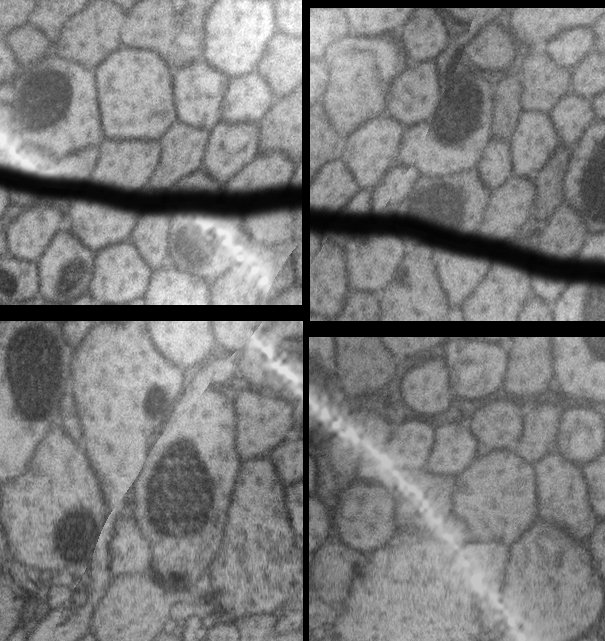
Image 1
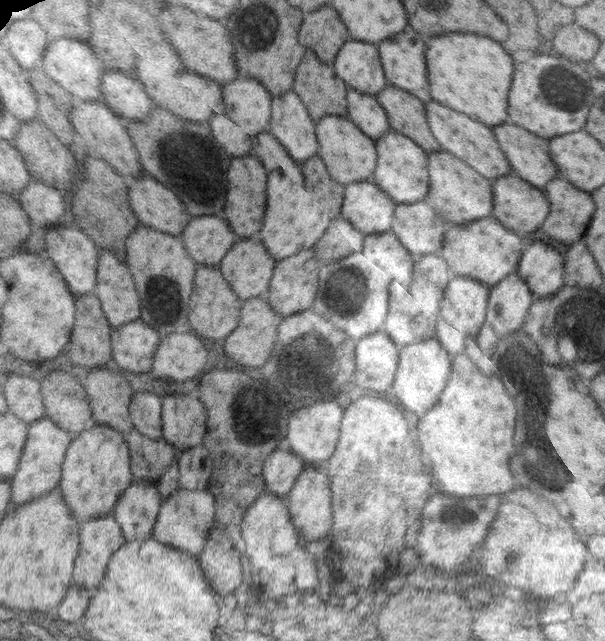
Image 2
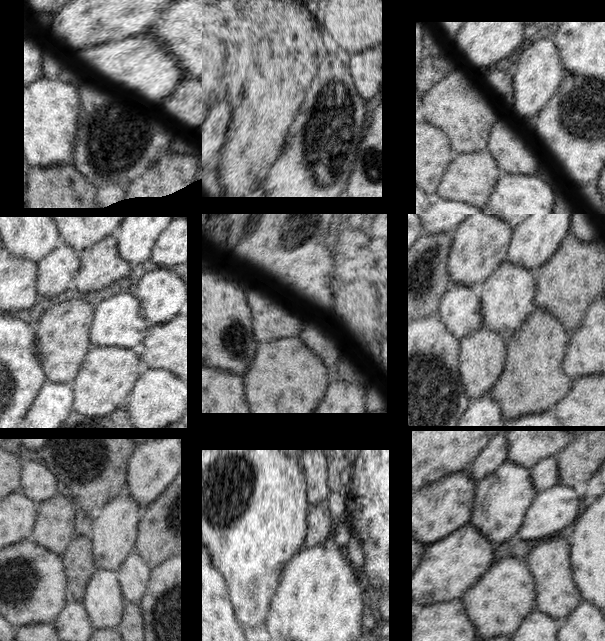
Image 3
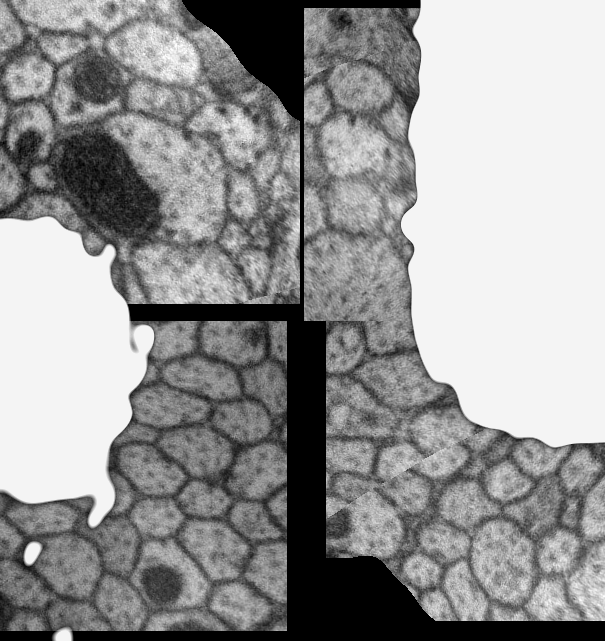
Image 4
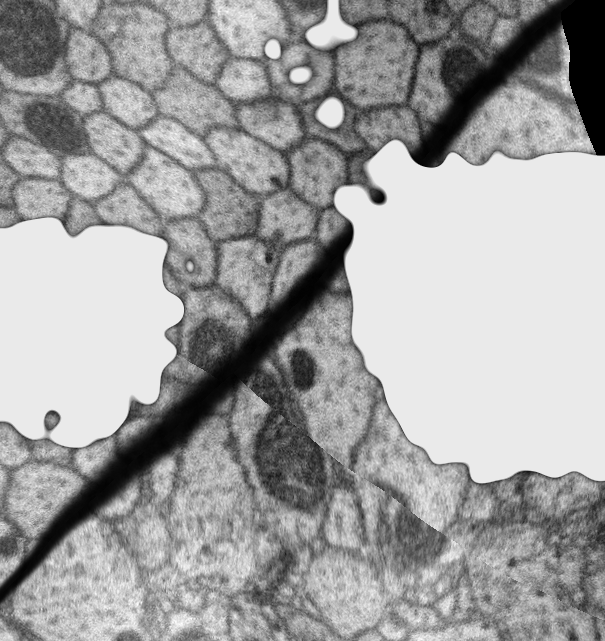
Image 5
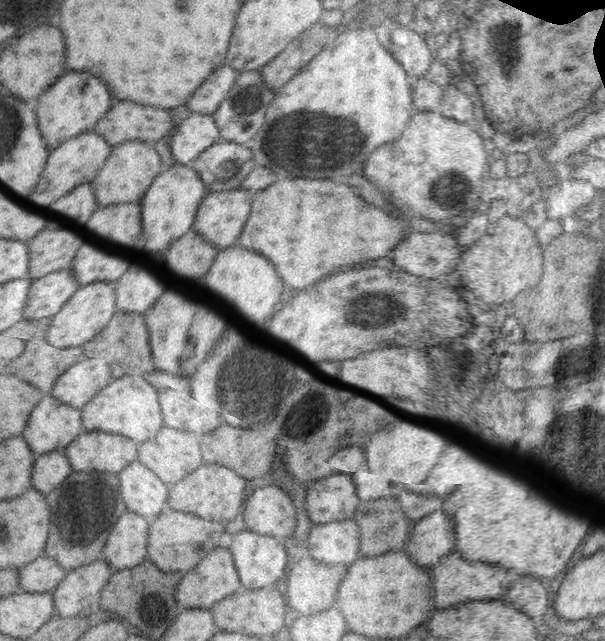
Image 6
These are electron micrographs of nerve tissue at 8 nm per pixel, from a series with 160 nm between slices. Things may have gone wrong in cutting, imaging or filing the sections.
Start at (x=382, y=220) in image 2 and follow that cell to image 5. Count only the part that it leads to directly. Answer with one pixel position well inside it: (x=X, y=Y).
(x=286, y=219)

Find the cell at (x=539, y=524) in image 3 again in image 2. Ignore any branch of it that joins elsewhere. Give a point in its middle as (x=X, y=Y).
(x=541, y=266)

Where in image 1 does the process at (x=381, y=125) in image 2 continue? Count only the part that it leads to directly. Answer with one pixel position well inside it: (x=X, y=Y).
(x=228, y=148)

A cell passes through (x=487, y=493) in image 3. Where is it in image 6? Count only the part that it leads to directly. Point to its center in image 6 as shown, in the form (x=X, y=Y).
(x=225, y=164)

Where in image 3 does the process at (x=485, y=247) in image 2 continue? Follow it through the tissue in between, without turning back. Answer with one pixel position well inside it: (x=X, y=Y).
(x=455, y=563)

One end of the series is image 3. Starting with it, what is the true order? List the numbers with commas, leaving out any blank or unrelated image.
3, 5, 1, 6, 4, 2

